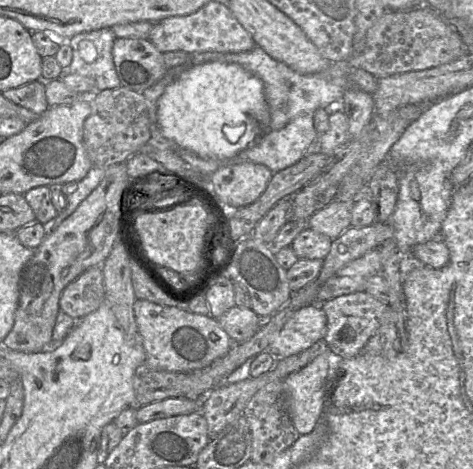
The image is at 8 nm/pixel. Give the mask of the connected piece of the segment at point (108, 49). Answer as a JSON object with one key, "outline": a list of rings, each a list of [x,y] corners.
{"outline":[[[103,28],[79,33],[67,40],[72,49],[72,60],[63,74],[77,74],[95,80],[95,91],[121,86],[113,62],[112,49],[116,36]]]}

